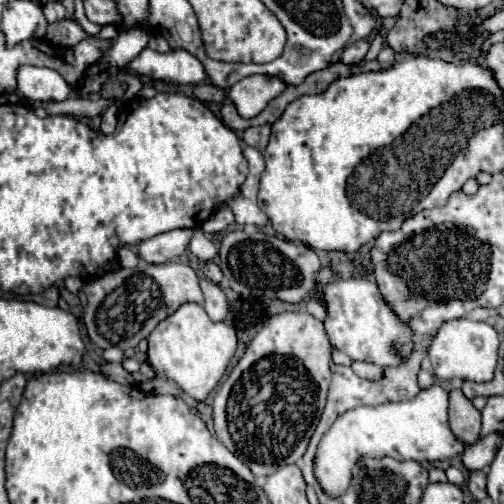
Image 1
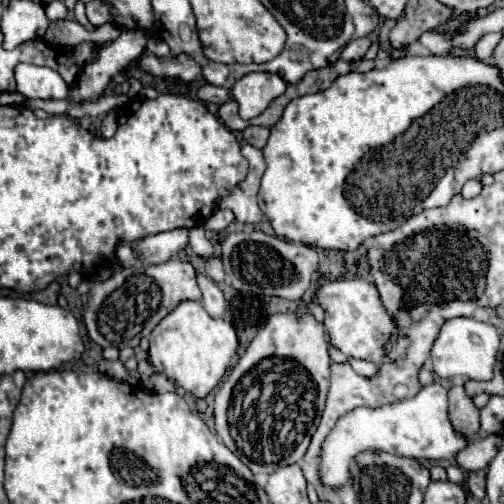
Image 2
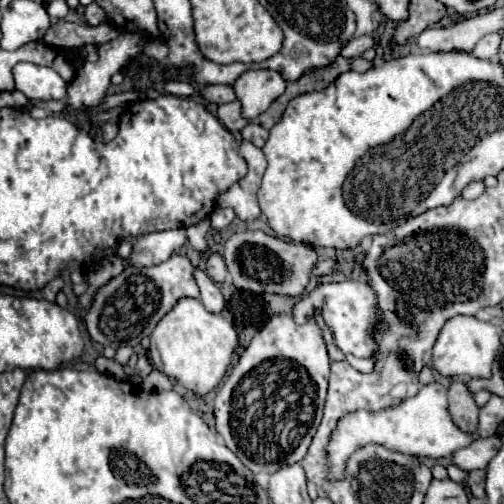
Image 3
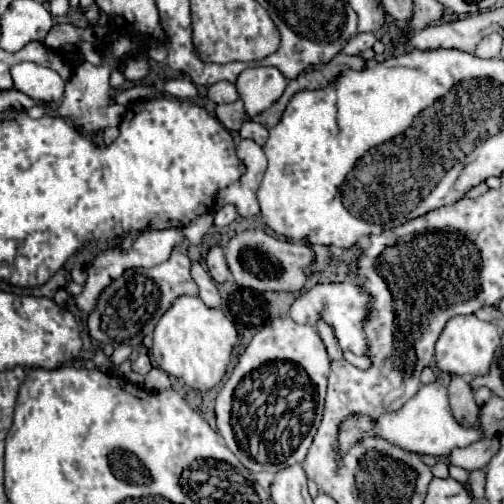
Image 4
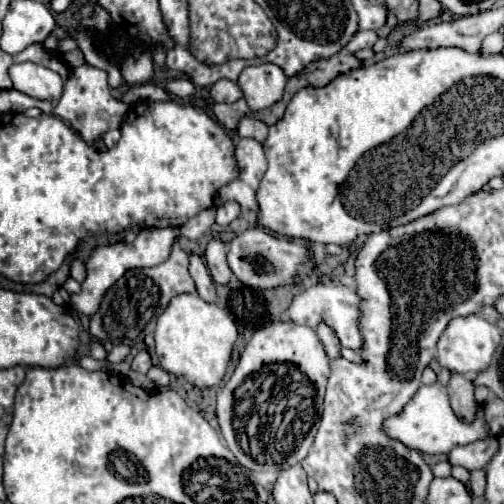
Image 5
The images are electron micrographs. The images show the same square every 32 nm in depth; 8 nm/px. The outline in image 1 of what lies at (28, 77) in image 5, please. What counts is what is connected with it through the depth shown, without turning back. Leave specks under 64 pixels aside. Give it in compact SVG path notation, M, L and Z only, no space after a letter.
M20 66L16 72L18 92L28 100L66 100L70 96L70 86L64 78L50 68Z

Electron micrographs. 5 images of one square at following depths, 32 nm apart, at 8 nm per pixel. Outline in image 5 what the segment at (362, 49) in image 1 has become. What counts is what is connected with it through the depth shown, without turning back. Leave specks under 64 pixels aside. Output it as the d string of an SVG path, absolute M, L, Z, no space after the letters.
M360 30L350 42L348 42L348 52L356 52L356 50L360 50L360 48L372 48L374 46L374 42L378 40L378 34L374 32L374 30Z

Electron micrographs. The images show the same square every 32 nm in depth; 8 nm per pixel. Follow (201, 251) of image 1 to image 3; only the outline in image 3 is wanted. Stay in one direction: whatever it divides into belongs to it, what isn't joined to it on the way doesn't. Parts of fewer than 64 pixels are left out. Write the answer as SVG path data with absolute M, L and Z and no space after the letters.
M204 218L204 220L200 220L200 222L196 222L196 224L192 224L192 226L186 228L188 242L190 242L196 250L206 250L206 248L208 248L208 244L206 244L206 232L208 232L208 228L210 228L208 220L210 220L210 218Z

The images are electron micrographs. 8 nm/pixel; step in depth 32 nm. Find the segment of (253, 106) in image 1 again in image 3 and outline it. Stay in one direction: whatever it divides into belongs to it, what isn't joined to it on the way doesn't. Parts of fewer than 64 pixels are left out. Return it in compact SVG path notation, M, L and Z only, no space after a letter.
M246 70L234 84L236 96L242 102L242 116L252 120L282 96L286 90L286 80L276 70Z

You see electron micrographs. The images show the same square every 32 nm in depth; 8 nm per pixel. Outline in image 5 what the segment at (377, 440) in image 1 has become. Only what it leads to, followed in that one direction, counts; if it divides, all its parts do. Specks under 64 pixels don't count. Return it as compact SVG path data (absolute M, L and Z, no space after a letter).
M440 382L422 386L414 394L414 398L406 404L404 412L400 412L394 418L388 418L384 426L392 438L398 438L408 448L428 452L428 454L448 454L454 446L464 446L488 436L488 424L484 424L484 408L476 410L476 416L472 422L460 420L450 408L446 386L442 386Z

